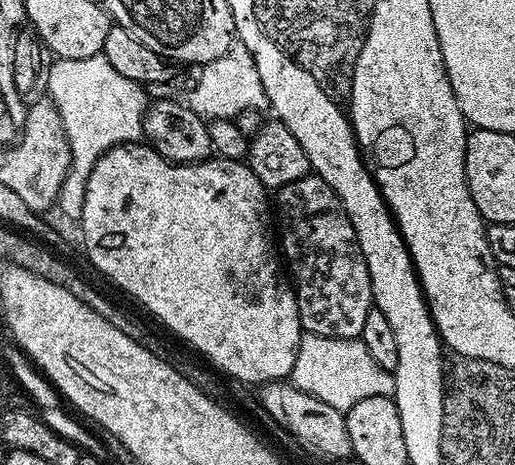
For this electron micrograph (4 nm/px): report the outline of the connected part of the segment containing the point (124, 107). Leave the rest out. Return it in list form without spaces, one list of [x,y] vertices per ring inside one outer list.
[[[102,54],[93,58],[56,59],[47,69],[46,95],[57,106],[71,147],[71,169],[59,191],[57,208],[69,219],[82,221],[85,188],[93,166],[119,144],[136,143],[144,135],[143,116],[149,107],[148,89],[117,74]]]

